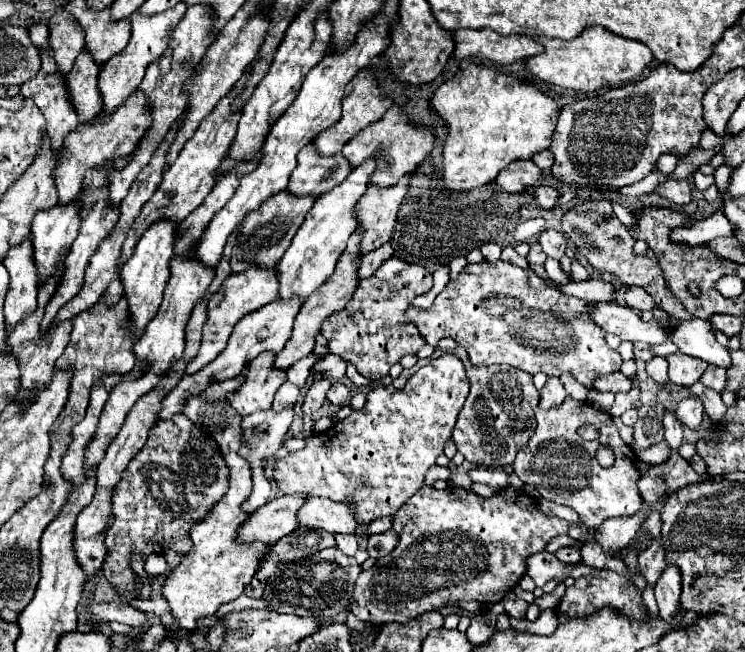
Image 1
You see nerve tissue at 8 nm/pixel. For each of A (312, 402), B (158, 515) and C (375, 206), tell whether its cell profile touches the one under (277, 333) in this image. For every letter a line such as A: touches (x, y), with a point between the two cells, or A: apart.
A: apart
B: touches (170, 415)
C: apart

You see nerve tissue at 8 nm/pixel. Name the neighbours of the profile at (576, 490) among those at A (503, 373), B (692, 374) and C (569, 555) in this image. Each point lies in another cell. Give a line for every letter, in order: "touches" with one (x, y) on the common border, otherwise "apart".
A: touches (530, 437)
B: apart
C: apart

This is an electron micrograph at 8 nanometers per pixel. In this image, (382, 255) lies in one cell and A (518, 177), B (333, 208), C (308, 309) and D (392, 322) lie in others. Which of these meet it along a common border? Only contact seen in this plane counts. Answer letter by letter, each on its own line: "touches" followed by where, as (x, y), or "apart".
A: apart
B: apart
C: touches (359, 266)
D: touches (377, 268)

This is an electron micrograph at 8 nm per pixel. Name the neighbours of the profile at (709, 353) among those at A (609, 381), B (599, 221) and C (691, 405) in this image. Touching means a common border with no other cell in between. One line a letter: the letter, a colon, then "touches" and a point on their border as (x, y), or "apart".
A: apart
B: touches (685, 320)
C: apart

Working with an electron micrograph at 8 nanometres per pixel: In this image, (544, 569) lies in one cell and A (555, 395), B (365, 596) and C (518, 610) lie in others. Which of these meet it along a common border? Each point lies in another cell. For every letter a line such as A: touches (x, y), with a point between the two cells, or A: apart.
A: apart
B: touches (529, 556)
C: apart

